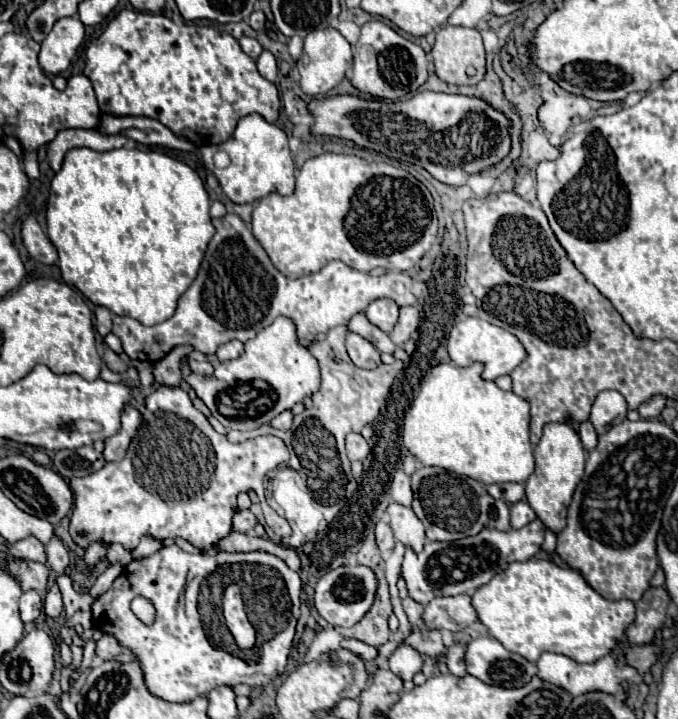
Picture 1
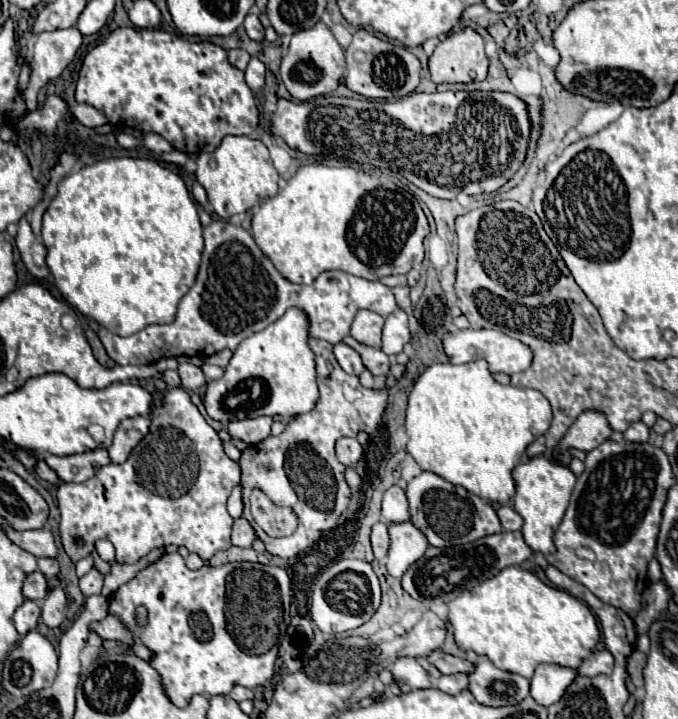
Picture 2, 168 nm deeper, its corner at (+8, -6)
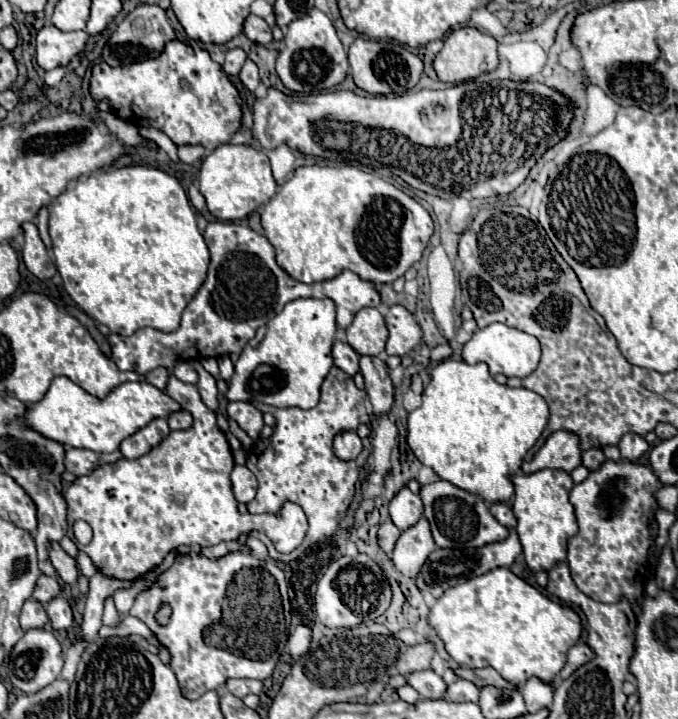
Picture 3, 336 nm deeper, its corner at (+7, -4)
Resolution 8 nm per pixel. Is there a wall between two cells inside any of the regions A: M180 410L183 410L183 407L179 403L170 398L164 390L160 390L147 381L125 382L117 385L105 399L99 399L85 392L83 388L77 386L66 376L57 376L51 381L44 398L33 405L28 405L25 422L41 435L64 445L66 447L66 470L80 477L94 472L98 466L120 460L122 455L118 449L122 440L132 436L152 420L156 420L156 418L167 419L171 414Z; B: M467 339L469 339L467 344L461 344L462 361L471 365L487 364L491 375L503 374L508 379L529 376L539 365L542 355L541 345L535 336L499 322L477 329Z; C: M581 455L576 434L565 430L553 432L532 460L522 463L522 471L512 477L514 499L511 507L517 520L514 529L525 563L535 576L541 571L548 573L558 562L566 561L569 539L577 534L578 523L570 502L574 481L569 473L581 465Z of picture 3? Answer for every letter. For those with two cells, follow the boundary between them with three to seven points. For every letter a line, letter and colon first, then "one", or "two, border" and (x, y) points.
A: two, border (66, 447), (84, 447), (97, 452), (110, 452), (117, 449)
B: one
C: two, border (522, 470), (524, 473), (532, 473), (546, 468), (558, 468), (568, 473)

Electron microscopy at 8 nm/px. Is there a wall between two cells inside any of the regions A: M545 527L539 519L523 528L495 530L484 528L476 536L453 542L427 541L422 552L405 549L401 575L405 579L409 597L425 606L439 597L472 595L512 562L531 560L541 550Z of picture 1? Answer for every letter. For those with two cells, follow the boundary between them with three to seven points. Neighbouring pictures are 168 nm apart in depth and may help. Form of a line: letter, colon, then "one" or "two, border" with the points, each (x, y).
A: one

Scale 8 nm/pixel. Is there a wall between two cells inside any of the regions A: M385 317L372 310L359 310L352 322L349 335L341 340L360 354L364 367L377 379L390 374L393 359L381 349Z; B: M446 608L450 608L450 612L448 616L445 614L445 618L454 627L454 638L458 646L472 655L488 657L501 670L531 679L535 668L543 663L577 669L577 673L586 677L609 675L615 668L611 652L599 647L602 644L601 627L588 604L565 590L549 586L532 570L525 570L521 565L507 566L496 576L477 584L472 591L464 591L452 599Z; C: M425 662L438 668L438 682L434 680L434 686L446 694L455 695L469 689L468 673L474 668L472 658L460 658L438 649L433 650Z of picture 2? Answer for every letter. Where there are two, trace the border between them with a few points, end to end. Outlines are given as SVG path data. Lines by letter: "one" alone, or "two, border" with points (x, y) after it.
A: two, border (349, 335), (351, 334), (365, 345), (380, 348)
B: two, border (598, 647), (586, 657), (577, 668)
C: two, border (438, 674), (462, 672), (467, 675)

